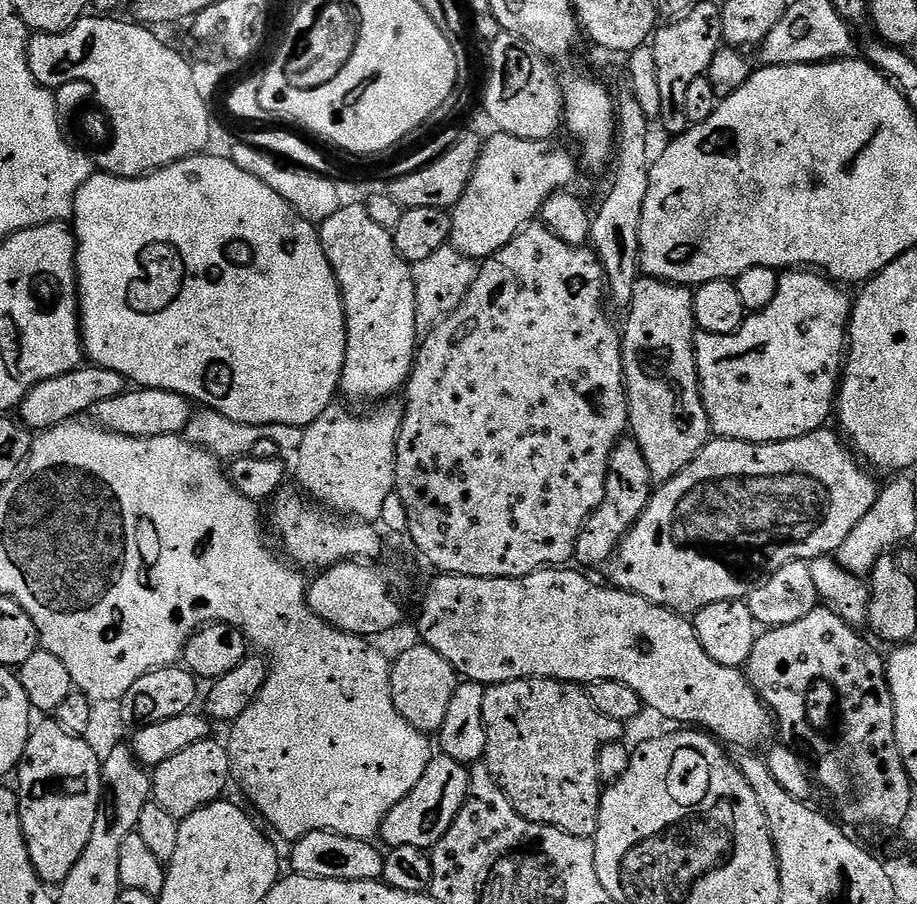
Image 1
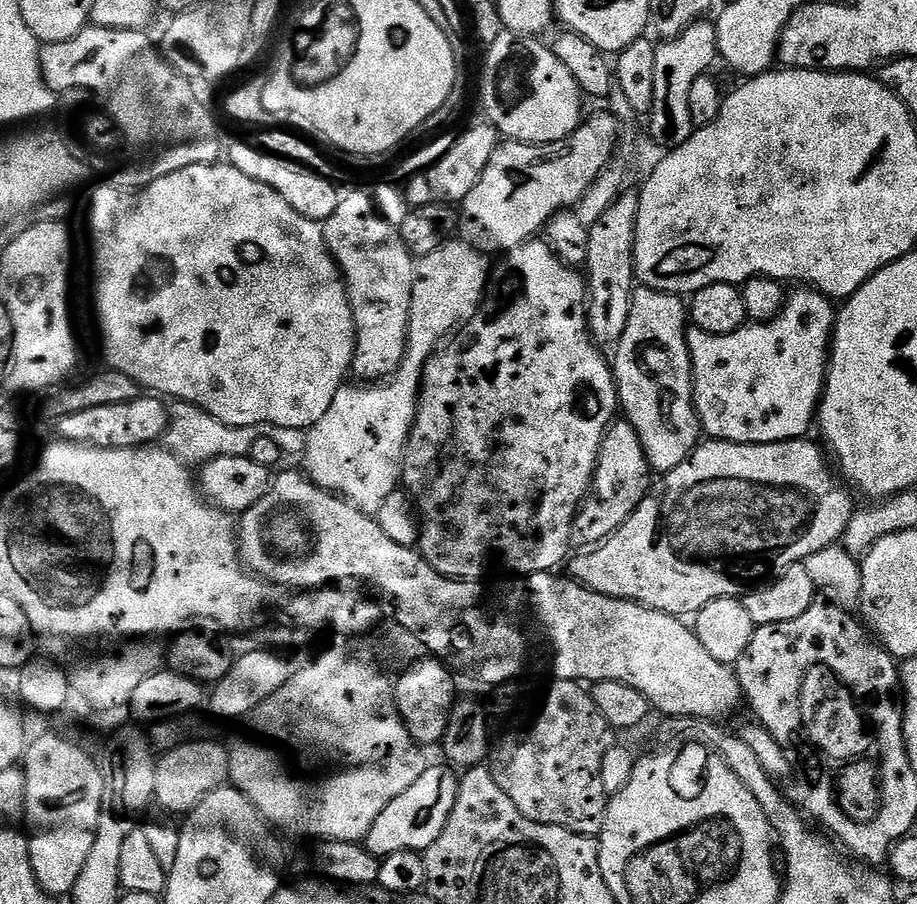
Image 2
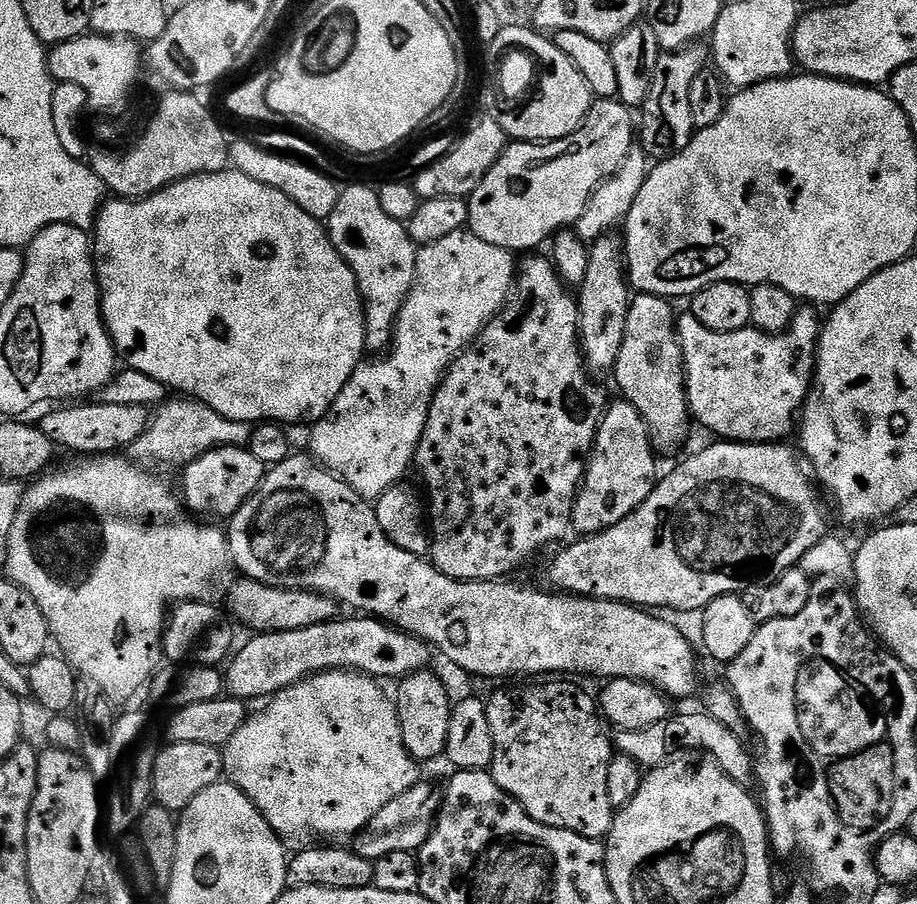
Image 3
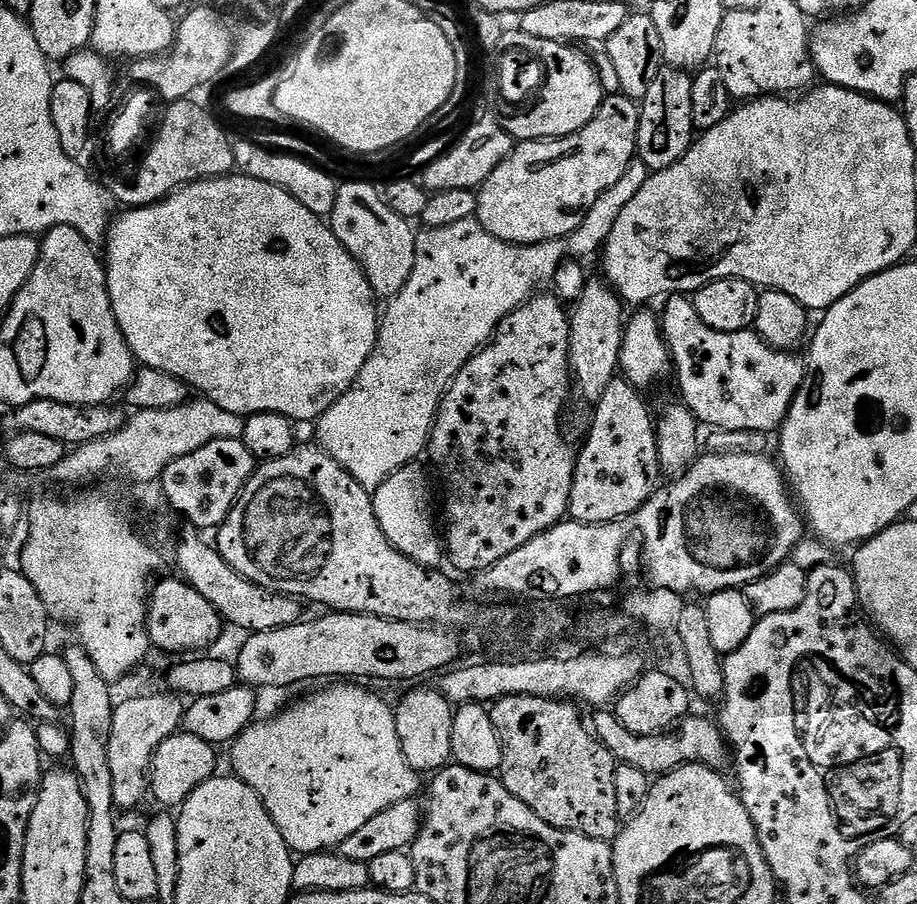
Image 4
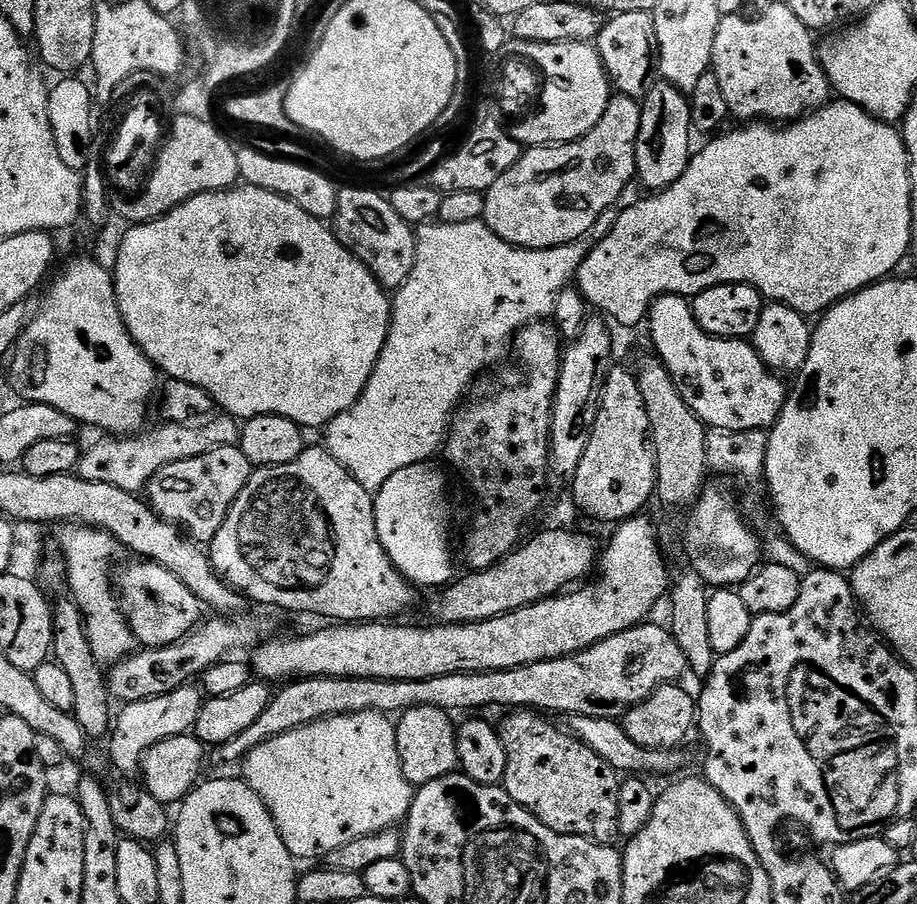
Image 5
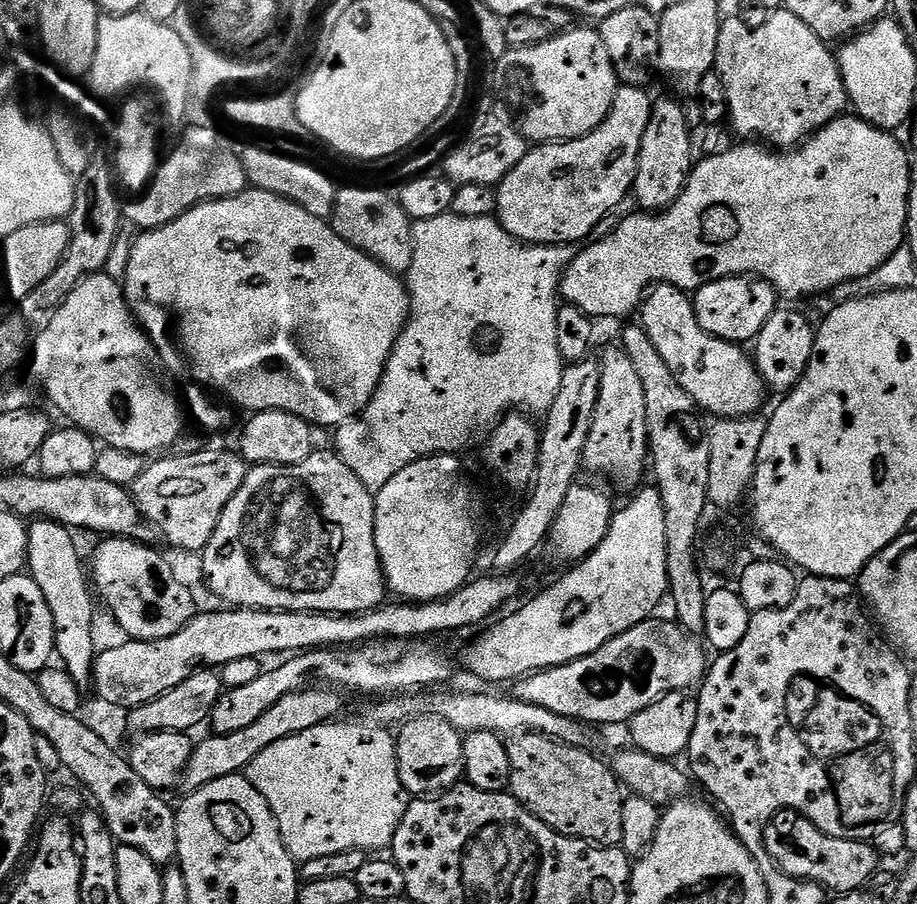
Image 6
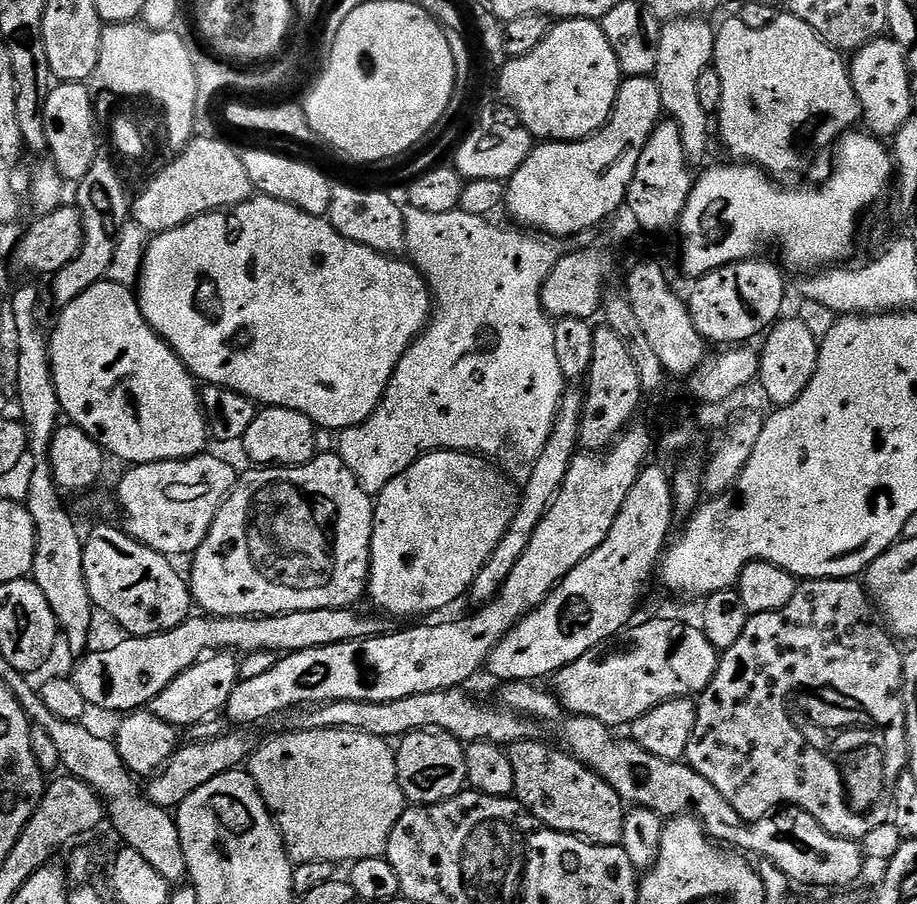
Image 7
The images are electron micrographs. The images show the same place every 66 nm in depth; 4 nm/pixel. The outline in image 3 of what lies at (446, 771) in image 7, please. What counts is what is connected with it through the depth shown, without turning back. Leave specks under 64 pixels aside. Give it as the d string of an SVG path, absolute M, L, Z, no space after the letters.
M432 670L409 672L399 684L394 699L406 750L417 762L436 760L439 756L441 759L446 753L446 734L450 734L450 714L454 703L453 697L448 697L447 686Z

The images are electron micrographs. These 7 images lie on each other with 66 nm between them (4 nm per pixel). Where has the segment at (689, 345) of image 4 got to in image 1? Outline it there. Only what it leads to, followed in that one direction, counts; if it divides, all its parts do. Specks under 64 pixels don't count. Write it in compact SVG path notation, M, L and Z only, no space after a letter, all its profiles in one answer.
M788 270L778 282L778 294L761 312L753 312L745 319L744 324L734 334L715 336L709 332L697 331L696 338L696 369L700 375L700 397L706 406L706 414L711 431L717 437L726 440L741 440L751 444L773 444L790 438L802 438L806 434L816 432L825 427L834 416L836 398L840 386L840 377L844 370L846 349L848 347L848 319L852 316L853 297L847 296L845 289L837 281L816 270Z

